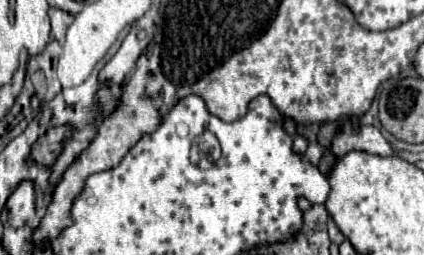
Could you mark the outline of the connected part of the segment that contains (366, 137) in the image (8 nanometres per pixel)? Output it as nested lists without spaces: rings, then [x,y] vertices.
[[[346,123],[342,127],[342,131],[334,137],[332,151],[336,157],[342,157],[344,153],[348,153],[352,149],[364,149],[364,151],[380,155],[380,157],[394,155],[394,147],[382,137],[382,133],[376,127],[360,125],[354,129],[350,123]]]

